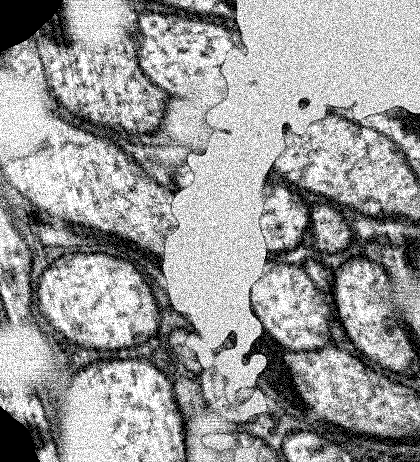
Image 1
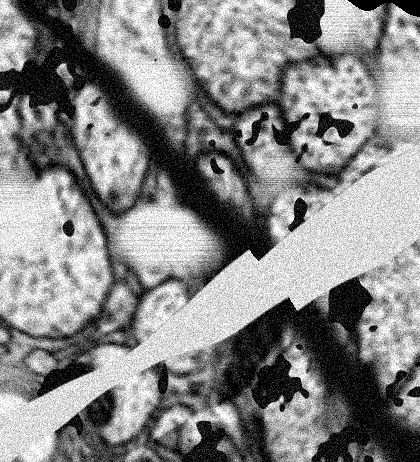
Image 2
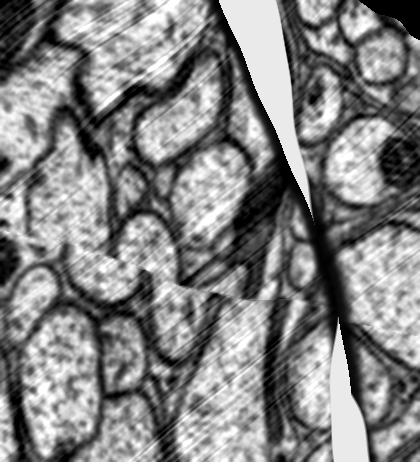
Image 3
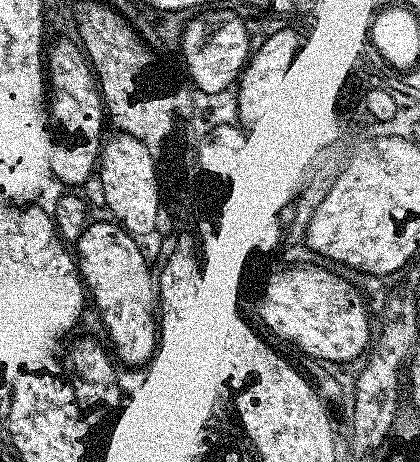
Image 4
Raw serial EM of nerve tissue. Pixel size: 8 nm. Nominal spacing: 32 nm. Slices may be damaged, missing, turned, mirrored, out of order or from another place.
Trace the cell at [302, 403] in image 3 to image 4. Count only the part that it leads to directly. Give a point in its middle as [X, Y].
[304, 310]

